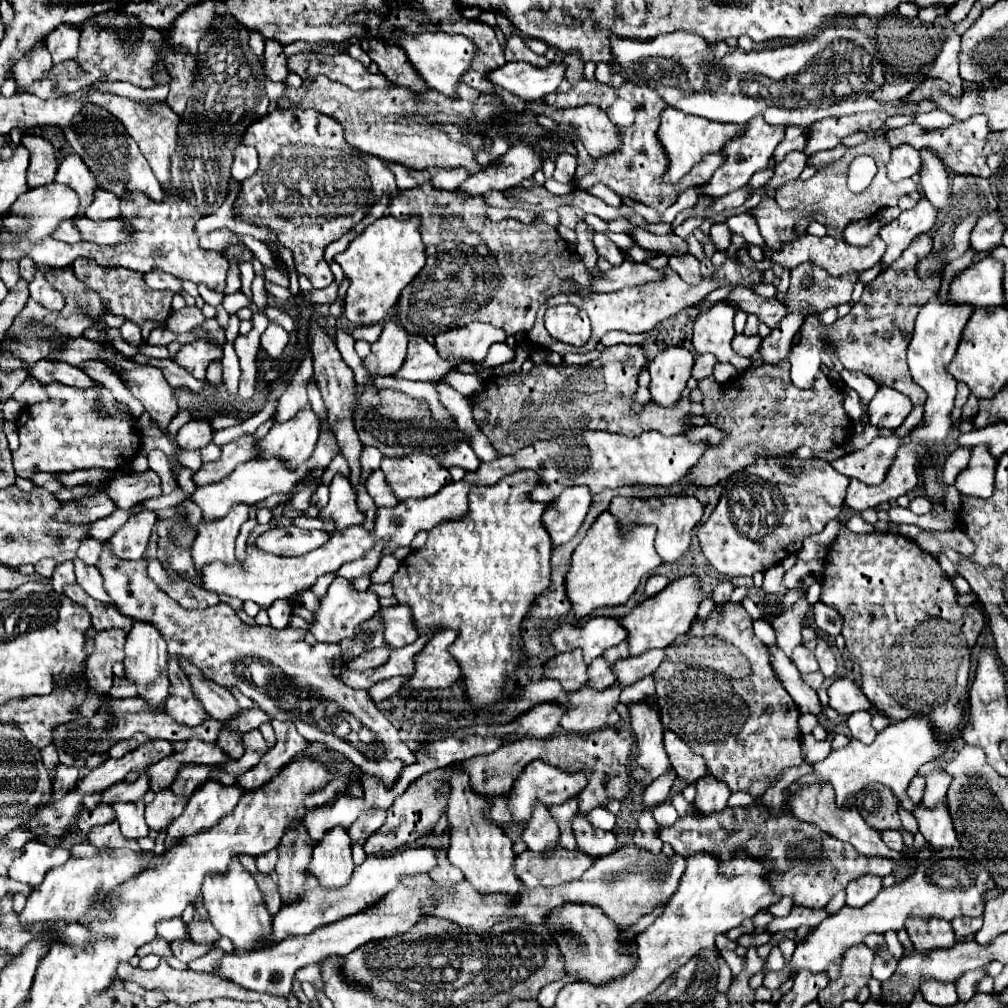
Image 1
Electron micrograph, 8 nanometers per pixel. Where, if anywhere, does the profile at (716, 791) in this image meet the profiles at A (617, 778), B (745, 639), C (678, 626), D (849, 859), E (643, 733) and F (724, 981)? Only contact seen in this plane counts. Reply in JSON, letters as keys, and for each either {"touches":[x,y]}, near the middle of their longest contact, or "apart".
{"A":"apart","B":{"touches":[721,781]},"C":"apart","D":{"touches":[713,812]},"E":"apart","F":"apart"}

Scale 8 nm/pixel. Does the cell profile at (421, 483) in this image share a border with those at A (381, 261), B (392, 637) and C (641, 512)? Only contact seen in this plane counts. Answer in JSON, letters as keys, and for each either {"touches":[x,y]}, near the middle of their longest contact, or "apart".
{"A":"apart","B":"apart","C":"apart"}

